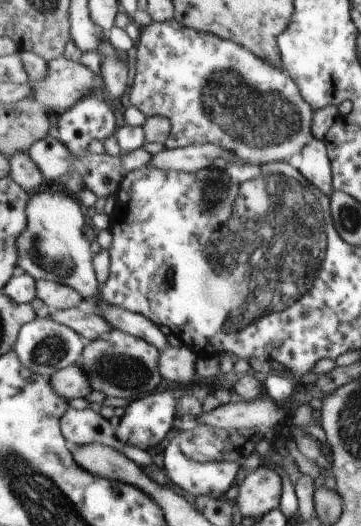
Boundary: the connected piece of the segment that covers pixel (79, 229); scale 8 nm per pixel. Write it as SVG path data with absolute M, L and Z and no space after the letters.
M47 186L43 187L43 189L32 193L30 199L27 200L26 206L26 214L28 223L26 224L27 228L25 232L22 232L22 236L18 238L17 247L20 252L20 259L19 259L19 267L24 270L24 272L33 276L36 280L49 280L49 281L56 281L59 283L64 283L65 285L72 286L72 288L76 288L84 299L88 298L96 298L98 294L100 294L100 281L96 278L96 272L94 272L94 260L92 258L95 256L92 253L92 239L93 239L93 231L89 225L89 220L87 218L87 214L85 213L84 206L80 203L80 200L76 198L76 196L72 196L68 194L68 192L62 191L51 191L47 188Z

